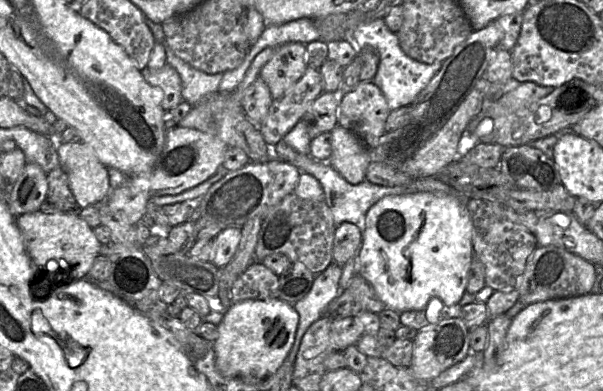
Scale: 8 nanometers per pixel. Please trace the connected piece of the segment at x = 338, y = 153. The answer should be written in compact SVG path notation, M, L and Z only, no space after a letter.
M337 125L331 131L332 154L329 164L351 185L366 178L370 150L349 130Z

